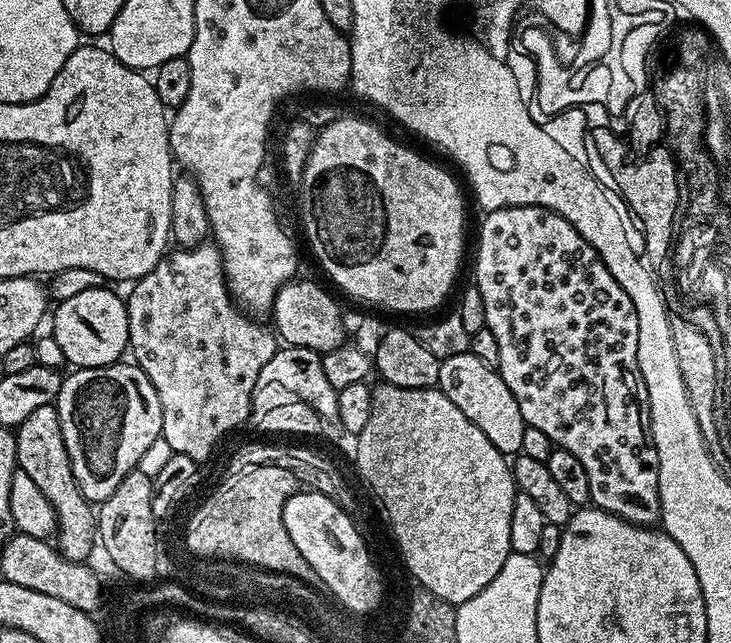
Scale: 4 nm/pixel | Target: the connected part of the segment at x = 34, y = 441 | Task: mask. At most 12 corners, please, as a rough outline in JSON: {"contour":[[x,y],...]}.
{"contour":[[55,404],[15,429],[19,471],[56,515],[54,544],[84,562],[94,512],[70,466]]}

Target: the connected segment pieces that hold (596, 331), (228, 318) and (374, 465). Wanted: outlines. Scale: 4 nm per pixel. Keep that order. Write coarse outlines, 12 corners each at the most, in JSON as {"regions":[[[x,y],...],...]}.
{"regions":[[[499,208],[474,287],[525,425],[660,524],[638,314],[566,218]],[[215,243],[126,296],[163,443],[208,460],[253,415],[277,337],[241,311]],[[439,387],[354,442],[414,578],[458,606],[512,552],[505,453]]]}

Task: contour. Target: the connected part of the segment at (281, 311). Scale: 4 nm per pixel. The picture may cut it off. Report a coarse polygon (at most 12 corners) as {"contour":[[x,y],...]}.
{"contour":[[293,278],[272,303],[279,339],[321,354],[346,342],[322,285]]}

